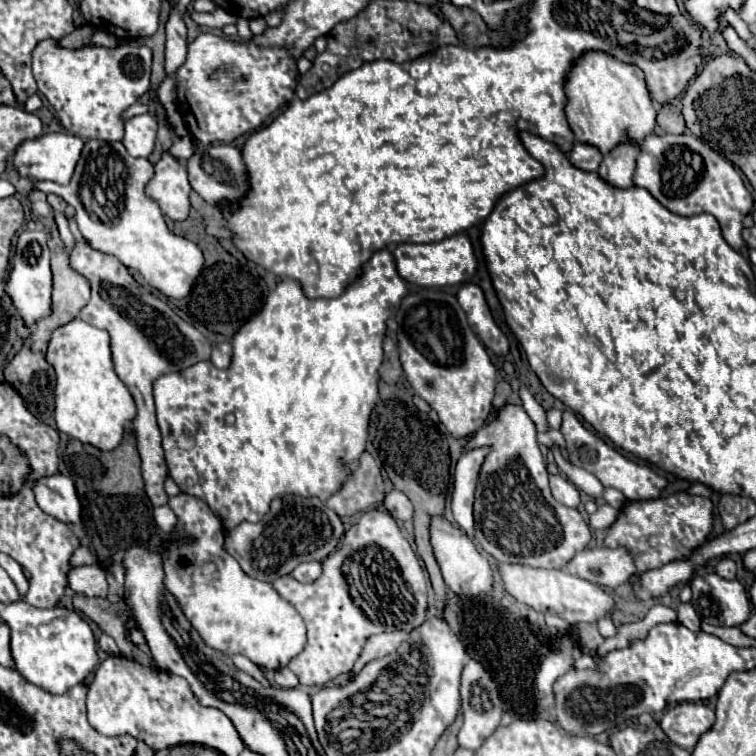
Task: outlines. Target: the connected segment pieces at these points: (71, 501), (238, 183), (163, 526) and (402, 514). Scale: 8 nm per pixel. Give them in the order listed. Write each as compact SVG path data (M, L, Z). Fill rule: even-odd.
M61 473L41 477L33 485L37 505L51 517L63 523L77 523L81 519L81 503L75 493L73 479Z
M209 145L209 147L199 147L195 153L187 159L187 173L189 173L189 183L193 191L197 191L209 205L219 205L219 203L229 203L247 191L245 183L245 165L241 159L241 151L231 145Z
M167 505L155 507L153 509L153 517L155 517L155 523L157 523L157 527L161 531L165 531L165 533L173 531L173 527L175 527L175 513Z
M393 489L391 493L385 495L383 505L385 505L385 509L387 509L395 519L407 521L407 519L411 519L411 515L413 515L413 505L411 505L411 501L407 499L407 495L403 495L403 493L397 491L397 489Z

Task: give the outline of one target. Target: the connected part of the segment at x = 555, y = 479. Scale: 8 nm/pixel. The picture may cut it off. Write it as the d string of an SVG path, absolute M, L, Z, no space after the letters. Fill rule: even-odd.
M551 475L549 477L549 483L551 483L551 493L553 497L567 505L567 507L577 507L581 503L581 495L579 495L579 489L563 475Z

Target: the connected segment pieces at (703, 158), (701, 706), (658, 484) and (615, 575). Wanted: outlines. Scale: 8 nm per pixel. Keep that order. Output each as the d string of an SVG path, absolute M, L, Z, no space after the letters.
M651 133L639 145L637 169L633 175L633 183L637 187L647 189L661 205L677 215L699 215L711 213L723 231L725 241L741 251L745 247L743 241L743 217L753 209L753 197L747 191L739 171L725 155L713 151L705 141L699 141L693 135L683 135L679 143L673 143L673 135L667 133Z
M679 703L663 713L661 729L681 749L691 751L701 733L715 723L715 711L705 703Z
M571 409L563 411L561 433L567 439L569 461L573 465L583 467L589 473L593 473L603 483L603 487L619 489L629 501L635 501L635 499L657 499L661 495L661 491L669 485L669 481L663 475L659 475L657 471L653 471L649 465L639 465L639 463L627 459L617 449L613 449L613 445L609 445L607 441L603 441L601 437L591 433L587 427L583 427L583 423L577 419L577 415Z
M601 547L601 549L585 549L583 553L577 553L569 561L567 571L595 585L615 589L617 585L627 583L637 571L637 567L635 567L635 557L629 549Z

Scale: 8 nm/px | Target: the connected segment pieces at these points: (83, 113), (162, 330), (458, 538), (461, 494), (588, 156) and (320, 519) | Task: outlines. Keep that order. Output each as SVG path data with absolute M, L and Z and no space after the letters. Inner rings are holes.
M41 41L33 53L33 75L39 85L39 91L47 97L47 101L55 109L55 117L61 125L81 137L83 141L89 139L105 139L105 141L121 141L123 139L123 121L121 113L139 101L143 93L151 87L151 49L145 45L117 45L113 49L87 45L81 49L57 49L57 41Z
M75 241L69 251L71 269L83 275L91 283L91 299L81 309L81 319L89 325L105 329L111 335L111 353L117 377L131 391L137 415L133 417L133 431L137 435L137 447L143 469L145 493L153 505L167 503L167 493L163 491L163 481L167 477L167 465L161 449L161 433L155 419L153 389L151 383L155 377L173 371L185 369L195 361L207 361L211 355L209 341L187 321L183 321L165 301L155 299L147 293L115 257L99 253L87 247L81 241Z
M435 515L431 519L429 533L431 533L431 547L433 547L433 553L435 553L435 559L437 559L439 567L441 567L445 585L453 593L457 593L461 597L475 597L475 595L483 595L483 593L491 591L491 585L493 585L491 565L477 551L475 543L459 527L455 527L453 523L449 523L445 517Z
M473 449L471 453L461 455L455 467L455 481L453 481L453 495L451 495L451 511L457 525L469 535L475 537L475 519L473 519L473 495L479 477L479 465L487 449Z
M575 143L573 149L569 151L569 159L575 167L583 169L583 171L597 171L599 169L599 163L603 159L603 153L593 147L593 145L587 145L587 143Z
M287 495L271 503L269 513L259 523L243 523L225 533L225 549L231 553L241 569L259 581L273 583L275 579L289 575L299 563L323 561L333 553L343 537L343 523L339 515L329 509L317 497L305 499Z

